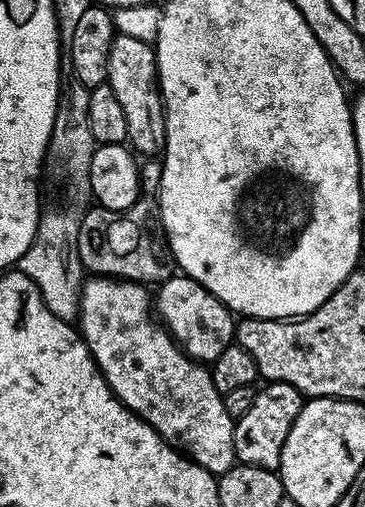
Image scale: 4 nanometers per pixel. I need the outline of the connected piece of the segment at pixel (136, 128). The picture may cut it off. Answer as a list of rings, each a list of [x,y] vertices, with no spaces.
[[[114,33],[106,68],[107,84],[111,92],[115,92],[119,104],[123,104],[123,116],[127,116],[128,145],[138,155],[160,155],[165,148],[165,103],[157,80],[157,52],[154,43]]]

